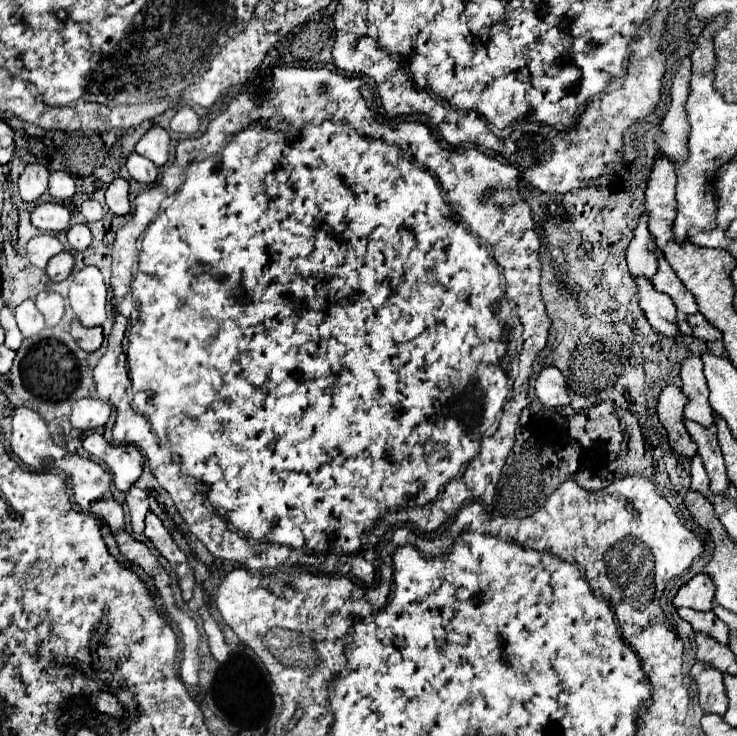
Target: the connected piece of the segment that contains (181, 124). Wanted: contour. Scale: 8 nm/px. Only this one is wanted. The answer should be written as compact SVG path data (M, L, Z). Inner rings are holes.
M188 105L180 107L178 113L176 113L176 115L172 117L172 121L170 121L170 129L172 129L172 131L178 131L178 133L196 133L198 127L200 127L200 117L198 117L198 113L196 113L192 107L188 107Z

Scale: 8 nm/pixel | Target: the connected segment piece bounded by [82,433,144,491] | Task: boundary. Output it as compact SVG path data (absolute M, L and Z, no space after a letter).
M90 433L82 445L94 459L108 467L116 489L128 491L140 477L144 457L134 445L112 445L100 433Z

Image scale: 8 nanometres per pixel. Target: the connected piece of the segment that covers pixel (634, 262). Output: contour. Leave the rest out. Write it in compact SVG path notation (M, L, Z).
M644 213L626 249L626 261L632 277L638 277L638 275L652 277L658 269L658 255L660 255L660 249L656 247L656 241L648 231L648 213Z

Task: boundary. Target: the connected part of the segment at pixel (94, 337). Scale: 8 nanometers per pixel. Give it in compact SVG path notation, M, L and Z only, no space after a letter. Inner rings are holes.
M72 321L72 337L84 351L96 351L102 345L102 327L84 327L82 323Z

